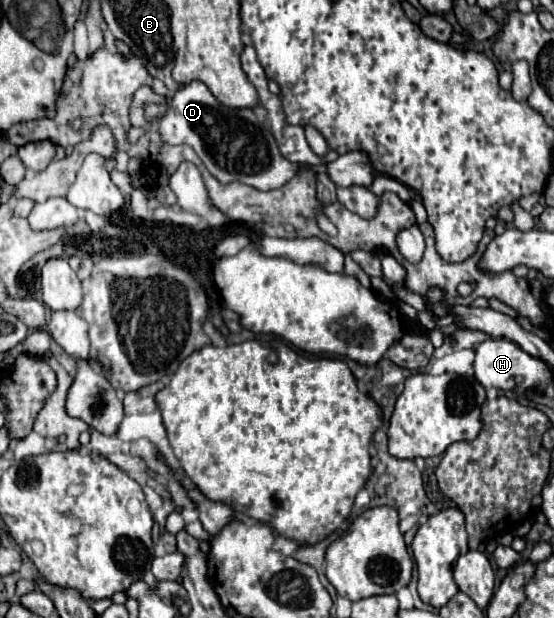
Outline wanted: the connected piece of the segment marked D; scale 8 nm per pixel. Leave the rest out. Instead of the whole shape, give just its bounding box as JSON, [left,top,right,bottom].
[159,81,299,191]

